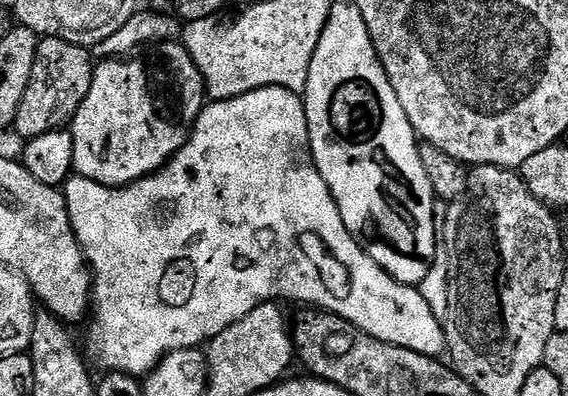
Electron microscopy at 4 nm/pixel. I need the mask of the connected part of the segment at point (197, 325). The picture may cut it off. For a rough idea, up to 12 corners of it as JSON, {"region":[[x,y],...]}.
{"region":[[303,97],[214,100],[159,172],[64,185],[90,348],[145,377],[299,300],[443,355]]}

